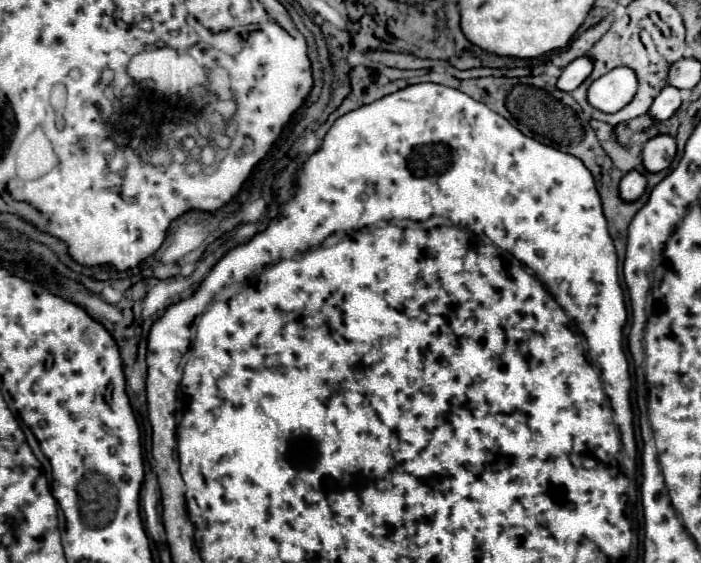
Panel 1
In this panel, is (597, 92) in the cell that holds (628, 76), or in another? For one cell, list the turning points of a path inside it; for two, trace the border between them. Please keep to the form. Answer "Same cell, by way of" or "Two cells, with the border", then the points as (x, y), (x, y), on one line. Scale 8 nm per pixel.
Same cell, by way of (613, 89)

